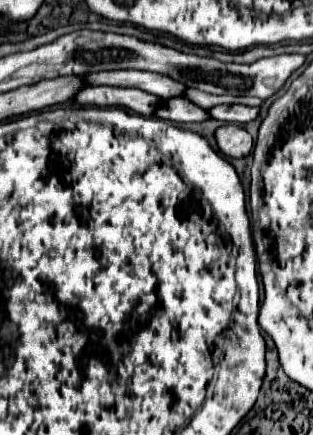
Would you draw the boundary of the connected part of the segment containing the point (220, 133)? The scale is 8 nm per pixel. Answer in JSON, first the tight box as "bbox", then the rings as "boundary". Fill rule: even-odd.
{"bbox":[215,124,253,158],"boundary":[[[225,124],[217,128],[215,140],[217,140],[217,148],[229,158],[243,158],[253,148],[251,134],[237,124]]]}

